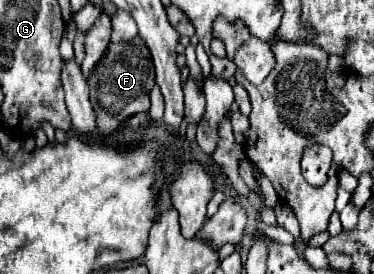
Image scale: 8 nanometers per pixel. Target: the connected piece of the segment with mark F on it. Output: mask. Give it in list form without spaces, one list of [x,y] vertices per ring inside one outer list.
[[[143,40],[133,42],[111,42],[107,56],[99,62],[99,68],[89,78],[91,104],[97,112],[97,128],[103,136],[119,128],[119,124],[133,114],[149,110],[149,92],[155,86],[155,66],[151,64],[149,48]]]

